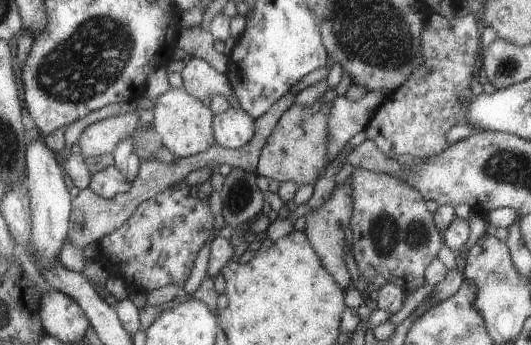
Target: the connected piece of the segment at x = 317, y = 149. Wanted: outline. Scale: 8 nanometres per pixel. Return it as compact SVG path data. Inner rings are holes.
M317 99L311 107L305 109L301 109L299 105L287 107L263 143L257 161L256 175L280 183L285 181L293 181L295 185L315 183L319 175L317 171L321 171L327 165L325 119L329 113L329 105L331 102L325 103L322 99Z

